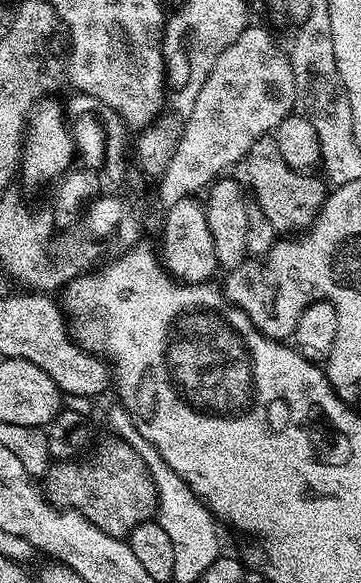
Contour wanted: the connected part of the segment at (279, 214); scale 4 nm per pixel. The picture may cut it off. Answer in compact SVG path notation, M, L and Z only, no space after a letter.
M273 136L255 140L243 163L245 174L250 178L248 189L257 197L256 209L274 225L278 232L304 232L312 226L317 214L325 204L327 186L320 177L308 178L305 172L298 172L283 160L282 153Z

